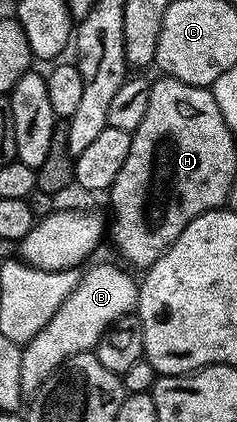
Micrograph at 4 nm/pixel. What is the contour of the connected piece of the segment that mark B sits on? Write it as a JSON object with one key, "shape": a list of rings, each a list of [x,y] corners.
{"shape":[[[97,264],[94,268],[88,268],[84,269],[75,288],[53,311],[44,328],[22,347],[19,366],[22,393],[32,394],[39,391],[43,382],[47,382],[49,375],[57,371],[67,357],[96,349],[104,332],[120,316],[128,316],[136,309],[139,284],[124,272],[124,267],[121,269],[113,264]]]}

